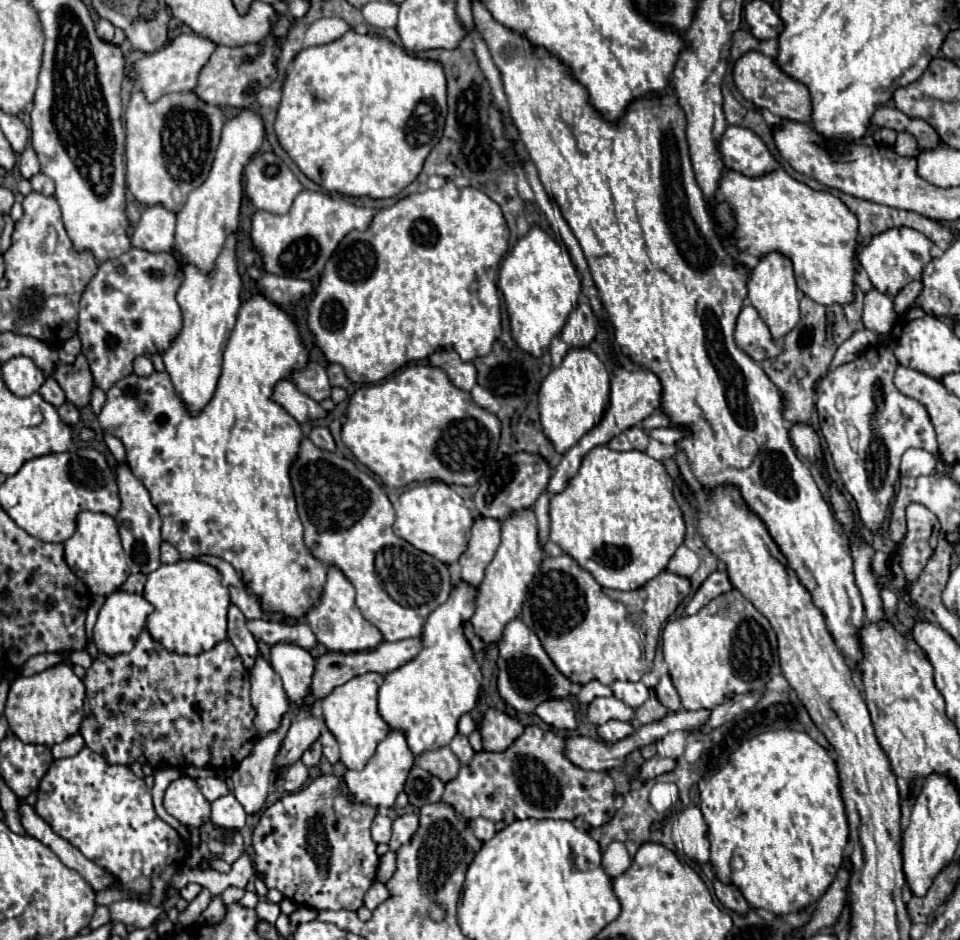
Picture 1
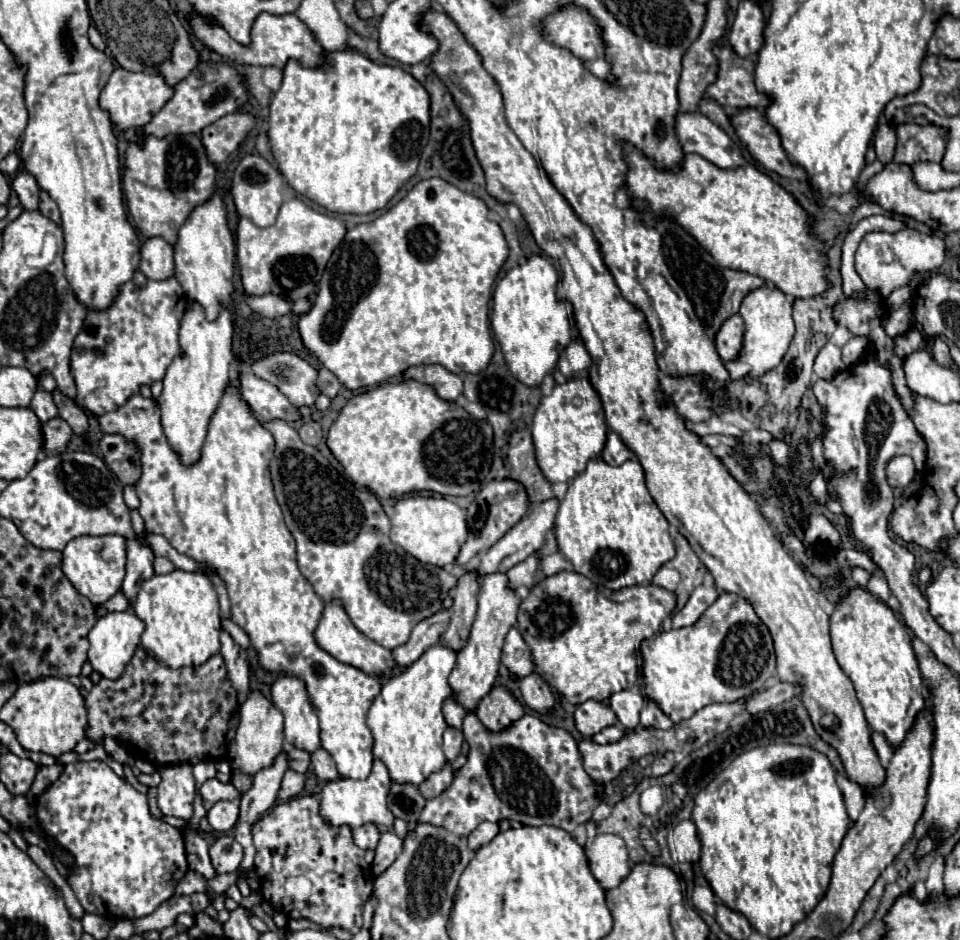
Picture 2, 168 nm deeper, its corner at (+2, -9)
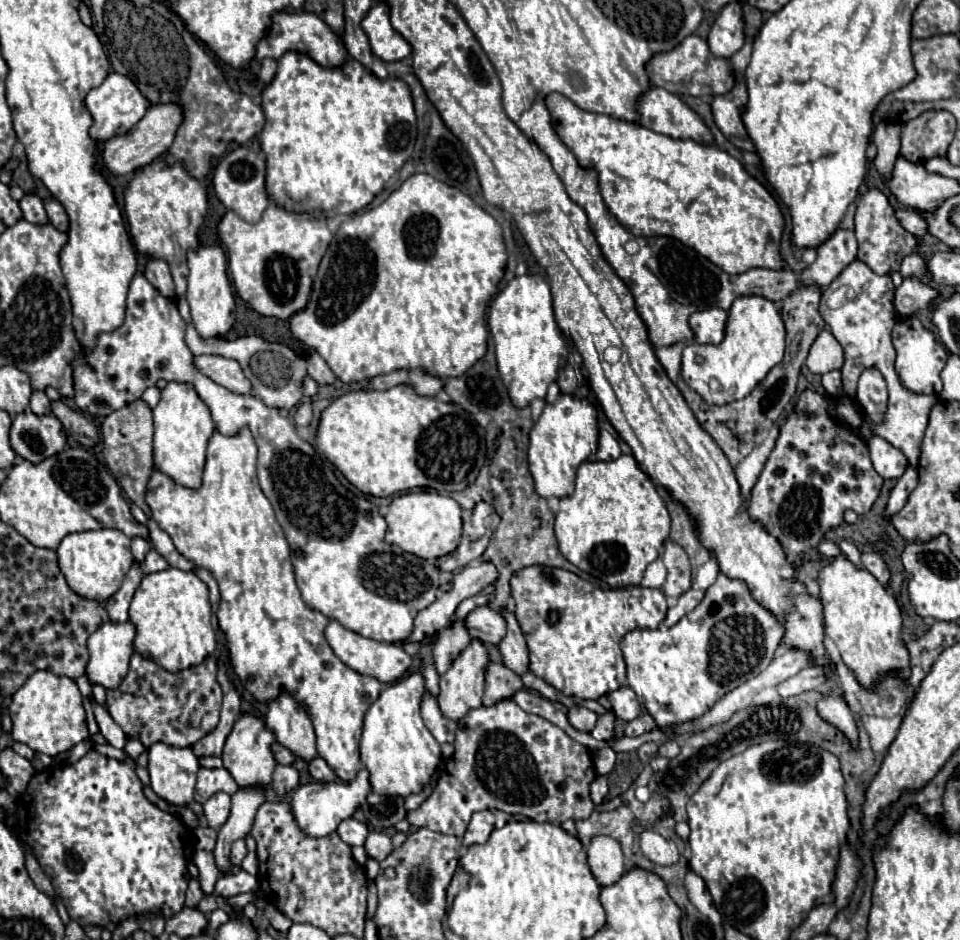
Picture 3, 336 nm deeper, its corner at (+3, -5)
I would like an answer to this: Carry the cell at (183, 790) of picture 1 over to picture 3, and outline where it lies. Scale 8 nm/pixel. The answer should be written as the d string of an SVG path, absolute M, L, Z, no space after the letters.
M153 744L147 770L151 774L151 788L169 804L187 806L193 800L199 760L191 748Z

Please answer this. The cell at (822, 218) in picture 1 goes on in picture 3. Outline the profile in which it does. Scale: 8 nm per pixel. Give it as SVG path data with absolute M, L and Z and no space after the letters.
M561 94L547 96L547 106L553 126L567 148L577 156L583 168L595 168L599 174L599 188L609 212L635 236L671 236L695 248L727 274L741 274L751 268L783 270L787 268L781 256L781 236L785 218L771 192L755 180L739 160L719 150L717 146L703 146L695 140L675 140L639 124L615 120L605 114L581 110Z

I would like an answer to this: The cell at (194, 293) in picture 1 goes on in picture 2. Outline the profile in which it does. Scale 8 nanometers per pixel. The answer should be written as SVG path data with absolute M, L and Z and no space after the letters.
M194 304L192 310L184 312L180 324L180 346L184 350L182 358L176 358L166 376L164 390L158 398L160 424L170 448L178 454L184 466L196 464L200 460L200 450L206 438L210 418L214 416L220 398L230 382L228 370L232 356L232 318L228 308L220 310L220 316L214 322L208 322L200 304Z

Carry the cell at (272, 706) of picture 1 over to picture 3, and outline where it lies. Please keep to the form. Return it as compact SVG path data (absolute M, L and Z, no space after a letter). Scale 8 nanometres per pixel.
M243 714L237 718L231 734L227 736L225 748L223 748L223 766L229 770L229 774L235 778L235 782L245 788L245 786L263 786L269 788L271 784L271 774L277 766L273 758L271 746L275 744L275 734L267 728L265 720L255 716L255 714Z

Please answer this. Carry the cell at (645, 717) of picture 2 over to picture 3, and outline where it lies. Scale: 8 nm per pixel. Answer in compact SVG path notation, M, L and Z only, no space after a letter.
M643 712L643 714L639 714L635 720L631 720L631 722L627 724L625 736L641 736L641 734L651 732L651 730L655 730L655 728L657 728L657 724L655 724L653 716L651 716L649 712Z

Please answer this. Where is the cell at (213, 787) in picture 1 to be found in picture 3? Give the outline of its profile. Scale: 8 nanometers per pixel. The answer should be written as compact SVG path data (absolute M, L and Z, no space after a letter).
M201 768L197 774L197 786L195 786L195 802L205 804L213 794L217 792L227 792L235 794L239 790L237 782L231 778L231 774L225 768L217 770L207 770Z

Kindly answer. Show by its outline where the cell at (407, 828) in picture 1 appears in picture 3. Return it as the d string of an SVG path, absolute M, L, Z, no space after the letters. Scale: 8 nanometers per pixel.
M371 832L367 842L365 842L365 850L367 850L367 856L375 858L375 860L385 860L391 852L393 852L393 842L391 842L391 836L387 836L385 832Z

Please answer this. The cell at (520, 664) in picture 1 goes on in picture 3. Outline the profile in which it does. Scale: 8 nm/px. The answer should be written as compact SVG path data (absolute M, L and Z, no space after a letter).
M489 606L473 610L465 618L465 624L473 638L479 638L479 640L495 644L495 646L499 646L507 634L505 618L499 612L493 612Z

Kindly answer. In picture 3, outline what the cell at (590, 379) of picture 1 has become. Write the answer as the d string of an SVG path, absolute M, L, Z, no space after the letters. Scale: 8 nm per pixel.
M559 394L553 404L547 404L539 420L529 432L529 470L535 480L535 490L539 496L569 496L575 488L575 472L581 462L597 452L599 424L597 408L587 398L577 398L573 394Z

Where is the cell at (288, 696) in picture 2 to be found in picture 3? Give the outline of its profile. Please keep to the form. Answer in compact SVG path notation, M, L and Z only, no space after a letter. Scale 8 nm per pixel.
M281 692L275 700L269 702L265 722L275 732L277 742L289 748L295 756L303 760L311 760L317 756L311 718L289 692Z

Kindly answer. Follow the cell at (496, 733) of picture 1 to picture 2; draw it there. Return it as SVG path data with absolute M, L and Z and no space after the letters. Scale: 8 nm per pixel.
M494 686L478 704L476 716L484 726L498 732L524 716L522 704L504 686Z

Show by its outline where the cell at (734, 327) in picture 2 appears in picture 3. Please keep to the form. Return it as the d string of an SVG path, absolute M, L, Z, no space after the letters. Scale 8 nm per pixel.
M709 308L703 312L695 312L689 324L699 344L721 344L725 338L727 312L721 308Z

